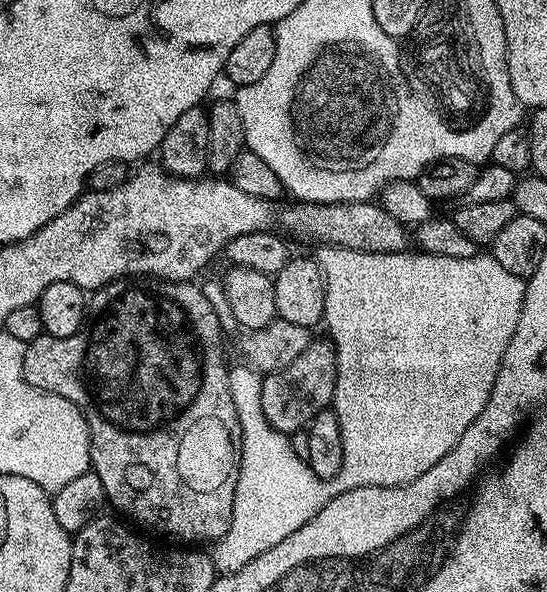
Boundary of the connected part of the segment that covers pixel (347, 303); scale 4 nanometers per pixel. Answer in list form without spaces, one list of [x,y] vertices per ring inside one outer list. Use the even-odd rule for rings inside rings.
[[[330,246],[322,249],[323,258],[323,281],[325,282],[325,310],[323,311],[322,323],[327,324],[326,335],[332,344],[335,345],[335,357],[337,358],[337,382],[335,383],[335,399],[333,401],[333,411],[339,430],[341,432],[341,470],[333,478],[323,479],[320,475],[314,474],[307,461],[298,458],[289,444],[289,436],[277,431],[266,418],[263,408],[261,408],[261,386],[263,385],[262,375],[247,364],[234,366],[228,371],[228,384],[230,386],[230,398],[233,400],[234,409],[237,410],[238,424],[242,430],[242,456],[239,459],[239,477],[235,487],[235,501],[233,502],[233,518],[229,522],[229,530],[221,539],[214,541],[213,549],[210,553],[212,563],[215,564],[215,571],[219,574],[236,572],[241,570],[257,554],[277,546],[277,542],[285,542],[293,530],[301,530],[305,522],[309,522],[325,508],[325,506],[337,498],[337,494],[343,494],[345,490],[354,488],[364,488],[365,486],[381,486],[382,488],[392,488],[413,482],[429,470],[429,466],[437,466],[453,446],[473,426],[477,414],[485,410],[489,402],[489,394],[493,390],[493,382],[499,373],[501,358],[513,338],[513,330],[517,330],[517,322],[521,318],[523,309],[523,299],[527,285],[524,277],[517,274],[509,274],[501,262],[497,262],[490,254],[476,254],[469,258],[445,258],[444,256],[429,256],[426,254],[414,254],[415,256],[405,256],[406,254],[376,254],[373,252],[354,252],[348,248],[333,248]]]

